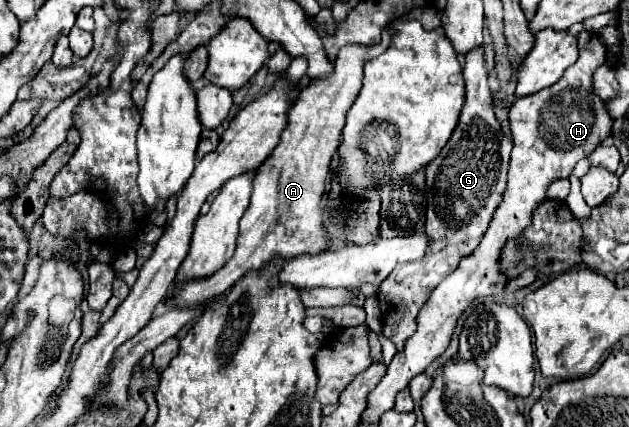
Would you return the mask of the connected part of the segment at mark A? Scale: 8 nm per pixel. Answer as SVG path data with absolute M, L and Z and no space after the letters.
M346 45L334 61L334 73L324 79L314 79L300 93L288 113L288 125L282 131L280 143L254 175L254 193L250 205L240 219L238 245L232 259L208 279L186 283L174 295L176 307L194 307L206 299L226 293L248 271L260 269L272 257L290 259L302 253L318 255L330 249L330 233L322 221L322 199L326 193L326 177L330 175L330 159L342 141L346 113L356 101L362 87L364 53L368 47Z

